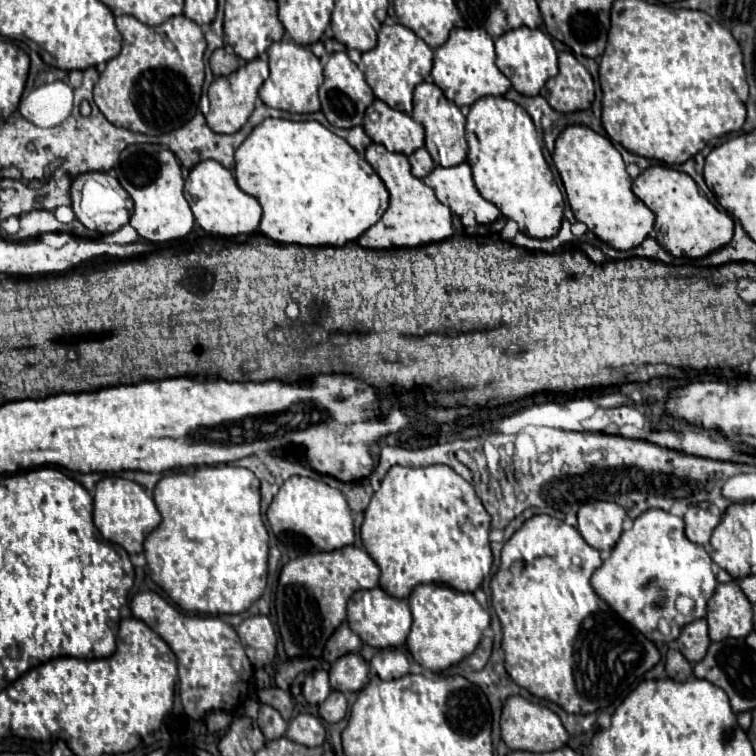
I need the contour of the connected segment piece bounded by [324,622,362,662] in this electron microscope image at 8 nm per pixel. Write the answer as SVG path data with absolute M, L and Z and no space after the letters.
M344 622L330 636L330 640L328 640L326 648L324 648L324 660L326 662L334 662L334 660L338 660L340 656L344 656L348 652L358 652L360 648L362 648L362 640Z

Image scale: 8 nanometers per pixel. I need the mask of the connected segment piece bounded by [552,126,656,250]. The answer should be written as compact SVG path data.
M568 126L556 140L552 154L566 188L568 204L578 222L584 222L602 242L616 250L632 250L642 244L654 228L654 212L634 196L626 164L612 142L588 126Z

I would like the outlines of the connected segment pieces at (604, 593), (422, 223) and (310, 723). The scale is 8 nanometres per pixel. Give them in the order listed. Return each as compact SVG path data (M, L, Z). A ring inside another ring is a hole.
M676 502L669 512L646 510L640 514L632 528L622 532L610 558L604 560L590 578L596 594L652 642L672 642L680 636L686 624L706 616L706 602L718 586L712 558L702 546L692 544L684 534L684 520L678 516L683 517L687 509L686 504ZM682 594L696 602L690 616L682 616L674 606L674 600ZM662 620L666 620L668 632L660 630Z
M370 144L366 148L366 160L376 170L386 190L390 192L390 206L384 212L384 216L358 238L358 244L362 248L374 248L374 250L414 248L446 240L454 234L452 212L436 200L432 188L428 188L420 178L412 176L410 162L404 154L388 152L382 144Z
M298 714L296 718L290 720L286 738L304 744L304 746L320 746L326 740L326 730L322 726L322 722L312 716L312 714Z

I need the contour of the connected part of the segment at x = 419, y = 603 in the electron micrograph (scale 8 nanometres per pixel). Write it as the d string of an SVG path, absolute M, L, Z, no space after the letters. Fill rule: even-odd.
M420 584L412 590L408 604L414 622L406 646L412 658L428 672L440 674L450 666L460 664L466 656L470 656L476 650L484 630L490 626L490 614L476 602L476 598L470 592L456 592L448 586Z

